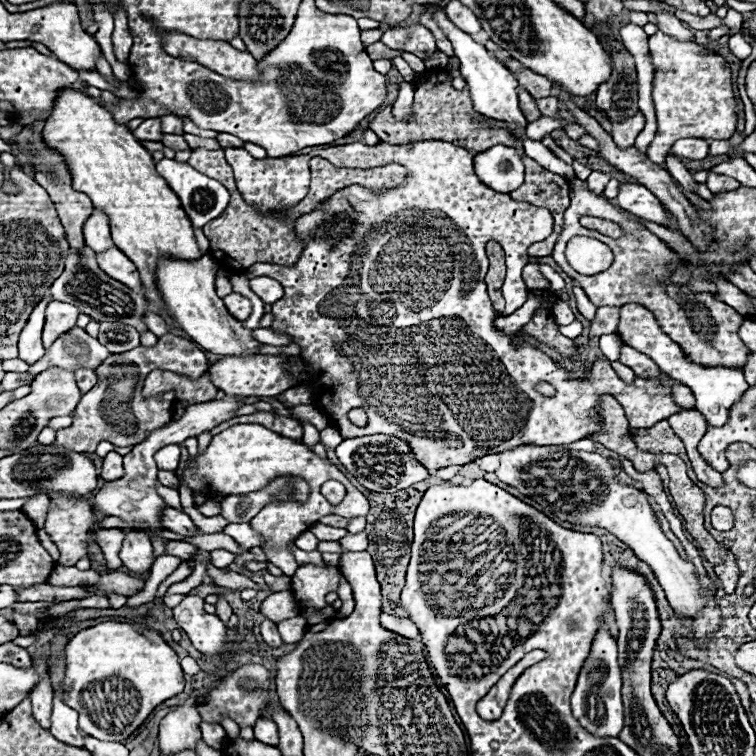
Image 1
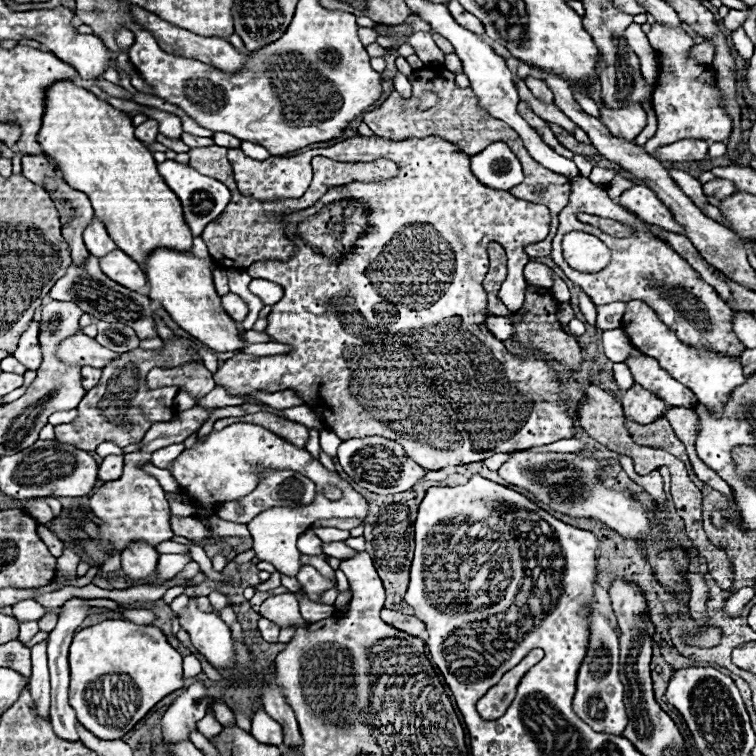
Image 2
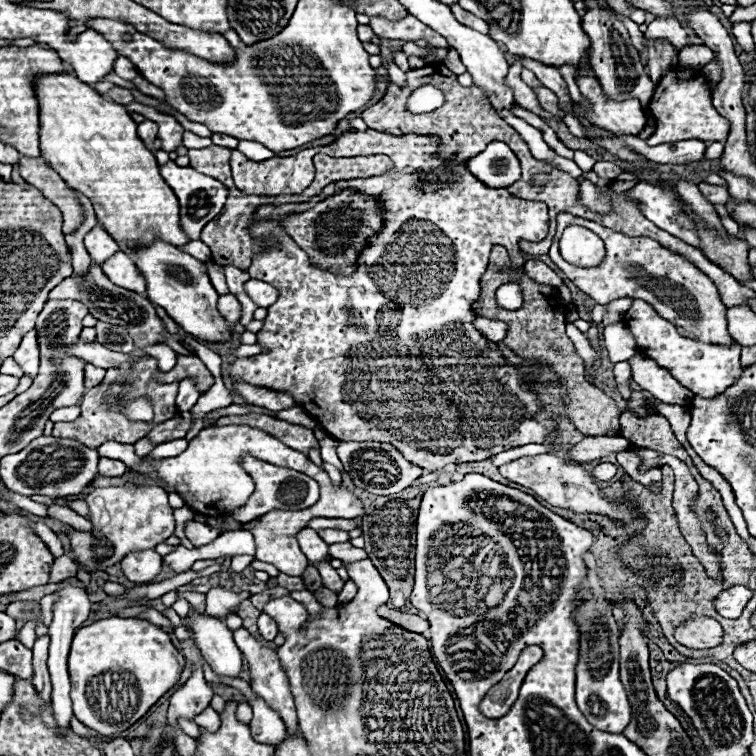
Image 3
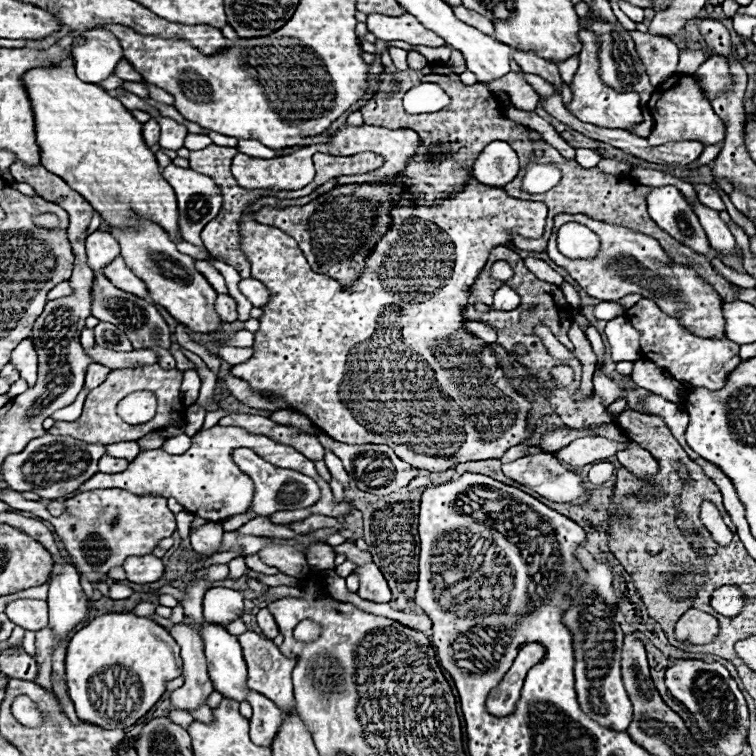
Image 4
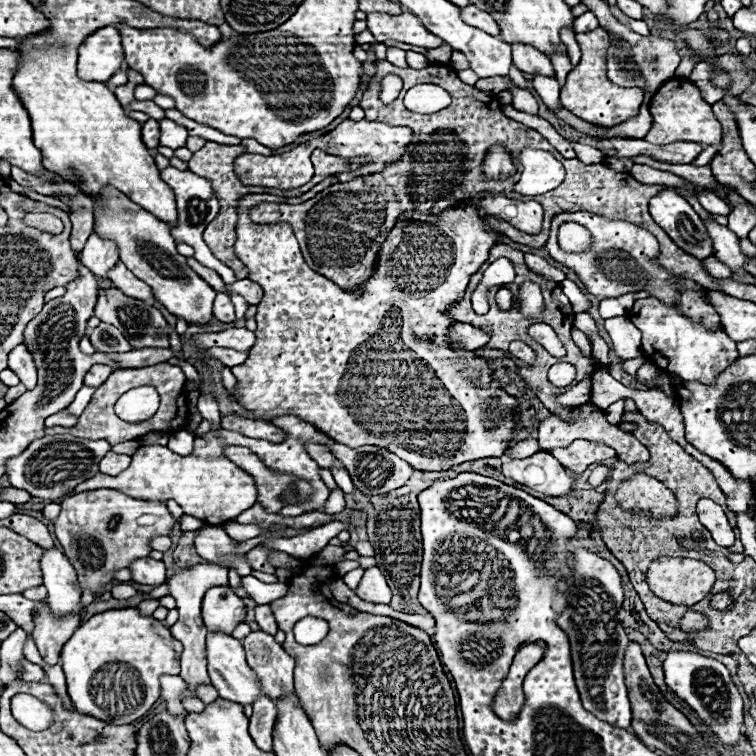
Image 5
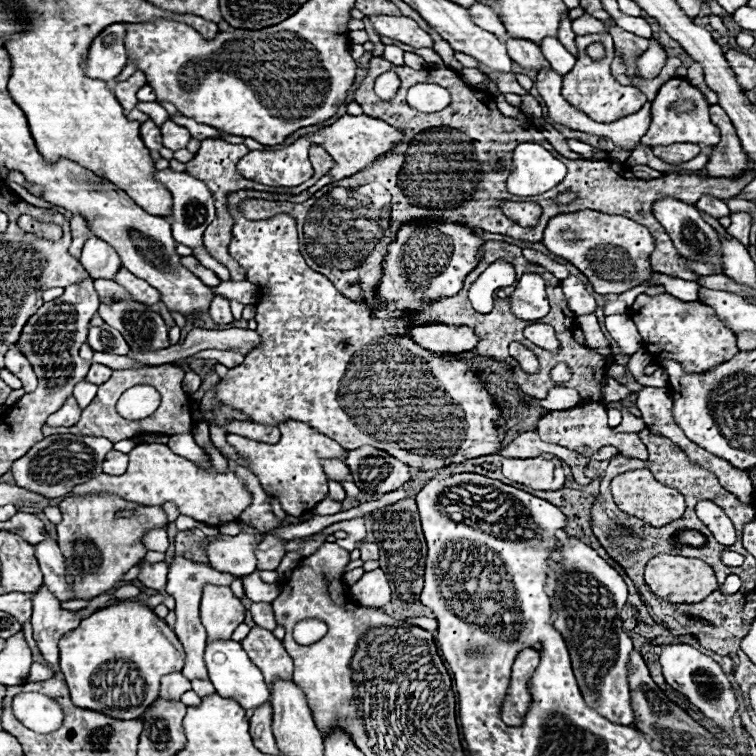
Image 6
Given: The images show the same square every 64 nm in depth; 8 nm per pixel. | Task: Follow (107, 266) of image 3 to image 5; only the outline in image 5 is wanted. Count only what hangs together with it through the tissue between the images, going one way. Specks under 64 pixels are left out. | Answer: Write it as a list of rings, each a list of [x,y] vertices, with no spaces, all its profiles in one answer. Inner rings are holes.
[[[118,262],[110,272],[108,272],[108,278],[130,298],[138,298],[138,300],[148,300],[152,298],[152,288],[138,280],[122,262]]]

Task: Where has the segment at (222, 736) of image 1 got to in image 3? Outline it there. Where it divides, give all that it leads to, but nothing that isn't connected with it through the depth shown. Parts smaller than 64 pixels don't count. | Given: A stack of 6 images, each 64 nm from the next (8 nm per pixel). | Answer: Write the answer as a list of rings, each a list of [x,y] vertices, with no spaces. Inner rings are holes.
[[[206,708],[204,712],[200,712],[198,716],[194,716],[194,722],[210,732],[214,732],[218,726],[220,726],[220,718],[218,718],[218,712],[214,712],[212,708]]]

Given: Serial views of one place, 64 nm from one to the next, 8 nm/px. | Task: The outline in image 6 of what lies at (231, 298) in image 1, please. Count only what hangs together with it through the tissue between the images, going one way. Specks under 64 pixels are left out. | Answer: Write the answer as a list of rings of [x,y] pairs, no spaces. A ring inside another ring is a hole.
[[[216,296],[210,304],[210,316],[216,324],[230,324],[234,318],[232,318],[232,312],[230,312],[230,302]]]

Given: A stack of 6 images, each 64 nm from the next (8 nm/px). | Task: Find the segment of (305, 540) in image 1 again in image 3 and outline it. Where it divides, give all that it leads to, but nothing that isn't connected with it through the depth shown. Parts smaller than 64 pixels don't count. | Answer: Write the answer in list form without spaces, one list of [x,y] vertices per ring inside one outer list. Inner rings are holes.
[[[304,528],[302,532],[298,532],[296,536],[302,552],[308,556],[308,560],[312,564],[318,564],[318,562],[328,562],[330,560],[330,554],[328,554],[328,544],[318,536],[316,530],[310,530],[310,528]]]

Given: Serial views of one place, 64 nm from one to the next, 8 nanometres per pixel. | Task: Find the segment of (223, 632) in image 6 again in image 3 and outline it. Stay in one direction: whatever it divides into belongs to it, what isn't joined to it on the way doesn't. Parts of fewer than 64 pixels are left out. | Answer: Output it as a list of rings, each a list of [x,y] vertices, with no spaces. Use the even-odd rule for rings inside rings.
[[[212,588],[206,592],[206,614],[224,620],[228,614],[236,614],[238,606],[242,602],[242,596],[232,592],[232,590],[224,590],[224,588]]]

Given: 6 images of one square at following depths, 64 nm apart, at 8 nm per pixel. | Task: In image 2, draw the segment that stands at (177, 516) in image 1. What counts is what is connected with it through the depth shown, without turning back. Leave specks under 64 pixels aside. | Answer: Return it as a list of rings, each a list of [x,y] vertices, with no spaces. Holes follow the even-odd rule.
[[[172,516],[170,524],[172,524],[172,530],[174,530],[176,536],[184,536],[184,538],[194,540],[194,542],[202,542],[202,540],[212,536],[212,532],[204,524],[200,524],[196,518],[176,518],[176,516]]]

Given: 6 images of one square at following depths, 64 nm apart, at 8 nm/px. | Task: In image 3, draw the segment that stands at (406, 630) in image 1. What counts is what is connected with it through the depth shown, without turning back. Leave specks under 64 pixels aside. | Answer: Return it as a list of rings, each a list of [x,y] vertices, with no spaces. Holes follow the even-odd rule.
[[[382,604],[378,608],[378,614],[410,632],[416,632],[416,634],[422,634],[426,638],[430,638],[430,626],[428,626],[428,620],[426,618],[420,618],[416,614],[408,614],[408,612],[400,612],[400,610],[392,610],[388,608],[386,604]]]

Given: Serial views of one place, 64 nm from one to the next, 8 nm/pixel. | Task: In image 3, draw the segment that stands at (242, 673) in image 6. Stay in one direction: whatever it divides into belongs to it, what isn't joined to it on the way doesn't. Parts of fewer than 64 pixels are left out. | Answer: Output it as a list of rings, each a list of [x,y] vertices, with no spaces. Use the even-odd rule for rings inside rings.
[[[198,616],[192,622],[194,638],[198,648],[202,650],[204,660],[212,666],[214,674],[238,678],[242,672],[242,652],[234,644],[232,632],[226,624],[212,616]]]

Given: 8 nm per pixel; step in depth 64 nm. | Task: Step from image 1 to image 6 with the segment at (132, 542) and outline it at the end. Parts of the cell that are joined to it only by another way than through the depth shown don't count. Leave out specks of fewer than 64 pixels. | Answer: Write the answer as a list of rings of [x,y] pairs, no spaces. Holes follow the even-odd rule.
[[[158,562],[158,564],[142,564],[142,570],[138,574],[138,580],[152,590],[162,590],[166,588],[166,578],[168,576],[168,564]]]

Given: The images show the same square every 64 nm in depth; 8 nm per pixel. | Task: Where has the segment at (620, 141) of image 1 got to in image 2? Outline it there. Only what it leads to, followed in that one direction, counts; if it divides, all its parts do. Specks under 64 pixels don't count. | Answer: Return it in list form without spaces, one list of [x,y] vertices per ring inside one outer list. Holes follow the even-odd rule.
[[[598,102],[598,108],[600,108],[600,120],[604,122],[604,126],[618,138],[634,140],[646,126],[646,112],[642,110],[640,104],[608,108],[602,102]]]

